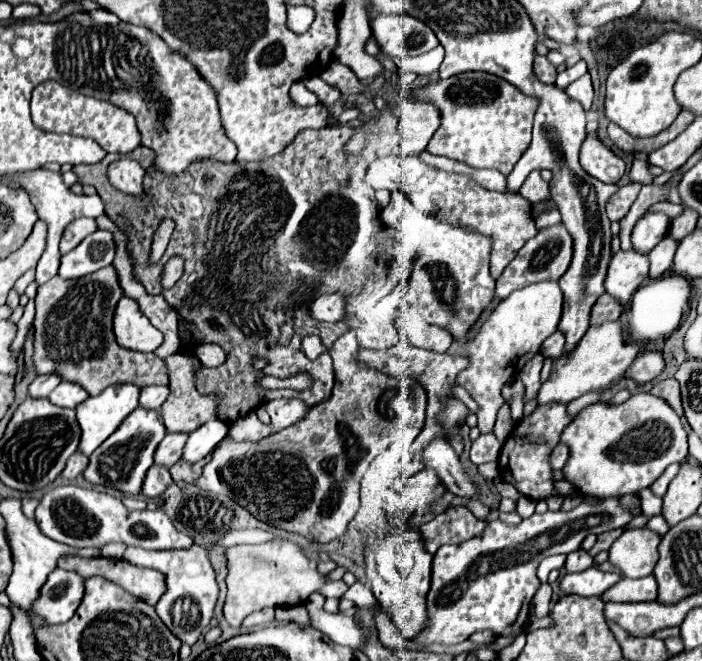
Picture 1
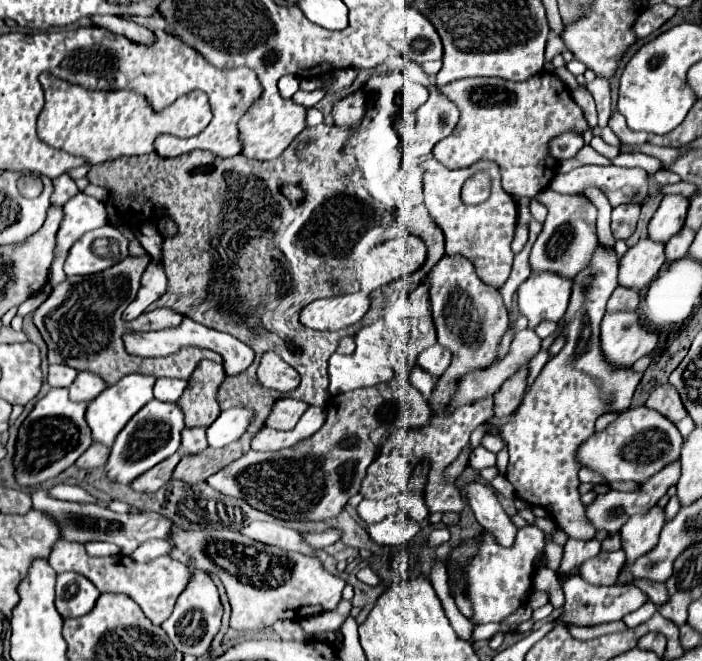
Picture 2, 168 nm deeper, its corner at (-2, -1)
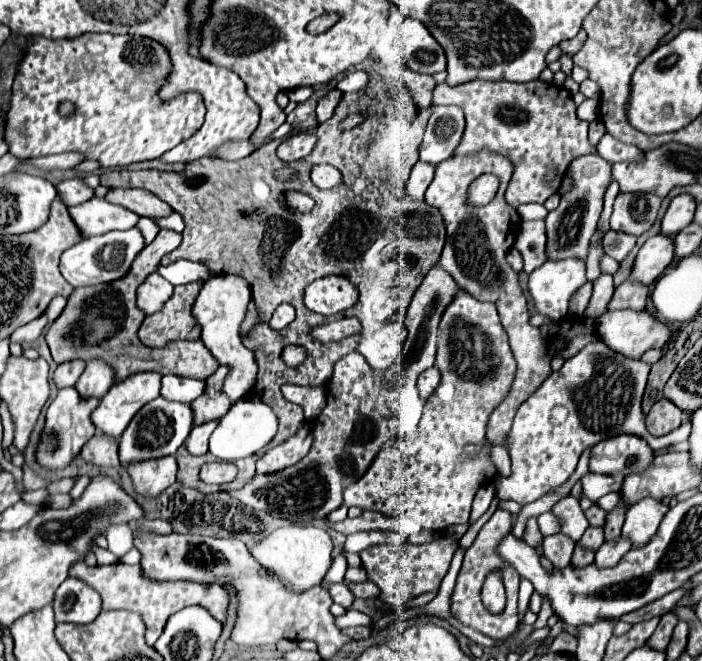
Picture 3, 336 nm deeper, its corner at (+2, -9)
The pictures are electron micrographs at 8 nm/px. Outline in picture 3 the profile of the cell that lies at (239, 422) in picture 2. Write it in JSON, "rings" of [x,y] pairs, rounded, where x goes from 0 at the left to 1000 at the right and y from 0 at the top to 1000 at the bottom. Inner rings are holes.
{"rings":[[[353,602],[330,611],[325,626],[311,638],[308,651],[299,660],[299,684],[316,699],[333,699],[339,693],[373,681],[390,663],[393,651],[396,651],[396,635],[385,620],[385,614],[370,608],[368,602]]]}

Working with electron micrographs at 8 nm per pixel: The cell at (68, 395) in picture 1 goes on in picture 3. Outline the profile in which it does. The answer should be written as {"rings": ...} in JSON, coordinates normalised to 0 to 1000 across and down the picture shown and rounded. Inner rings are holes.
{"rings":[[[128,545],[123,560],[108,578],[108,590],[117,602],[145,602],[162,581],[162,563],[148,545]]]}

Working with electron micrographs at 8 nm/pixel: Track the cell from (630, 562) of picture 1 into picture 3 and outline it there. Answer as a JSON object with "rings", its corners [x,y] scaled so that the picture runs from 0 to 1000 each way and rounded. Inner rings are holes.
{"rings":[[[929,753],[912,756],[892,775],[886,811],[895,814],[900,820],[900,826],[906,826],[906,829],[920,826],[929,817],[929,811],[934,808],[949,775],[952,775],[952,766],[937,756],[929,756]]]}

